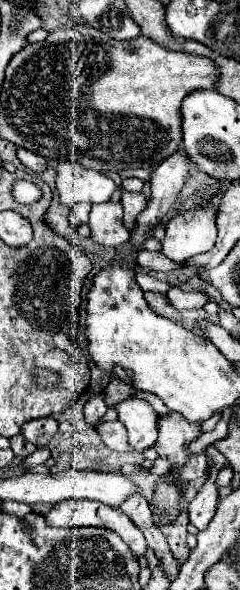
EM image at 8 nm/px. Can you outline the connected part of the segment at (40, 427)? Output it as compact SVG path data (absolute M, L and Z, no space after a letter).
M49 416L26 422L22 426L21 435L35 445L47 445L57 431L57 421Z

